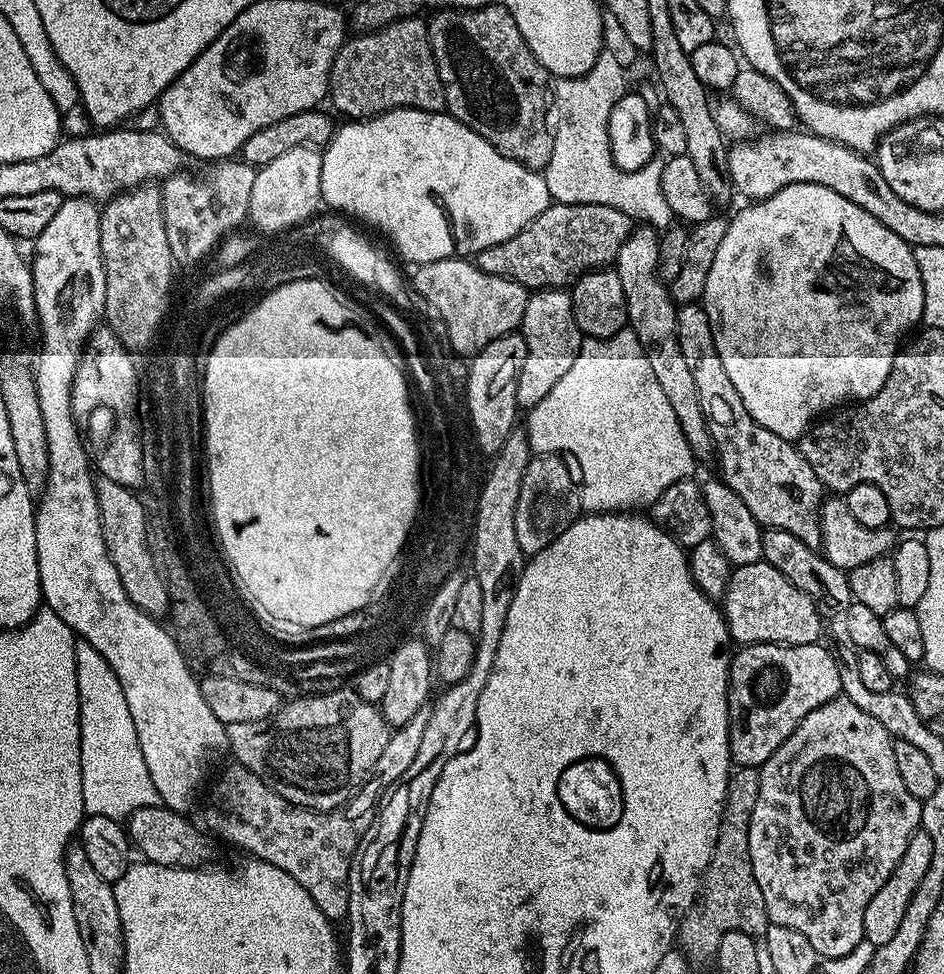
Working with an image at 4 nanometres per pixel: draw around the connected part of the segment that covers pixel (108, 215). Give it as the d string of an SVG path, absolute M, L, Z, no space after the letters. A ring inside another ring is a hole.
M153 182L139 184L129 192L121 192L103 205L100 213L100 245L102 262L106 270L106 302L103 319L113 334L121 340L126 349L132 350L137 344L145 344L157 328L160 313L164 311L166 291L173 291L172 268L174 261L170 254L170 242L166 242L166 226L162 214L161 185Z

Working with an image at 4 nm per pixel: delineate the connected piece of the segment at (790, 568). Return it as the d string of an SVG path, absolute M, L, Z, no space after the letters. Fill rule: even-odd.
M763 529L762 559L770 566L774 566L774 570L781 572L784 577L790 578L790 582L794 582L794 586L798 586L798 590L802 590L802 594L809 596L810 602L814 602L814 606L818 606L821 617L843 617L845 610L854 603L848 572L831 564L817 549L806 546L806 542L802 542L802 538L794 538L794 534L786 534L786 530Z

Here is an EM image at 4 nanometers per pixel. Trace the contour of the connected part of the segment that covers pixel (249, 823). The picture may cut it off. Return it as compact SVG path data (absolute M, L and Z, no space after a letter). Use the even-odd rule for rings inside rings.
M233 763L231 767L217 778L216 785L208 796L203 827L213 837L221 836L226 843L249 852L249 857L278 866L278 870L286 870L286 874L290 874L290 878L294 878L294 882L298 882L298 886L302 886L302 890L306 890L306 894L314 898L314 906L318 906L318 910L322 910L328 920L343 921L348 915L348 871L360 840L372 825L370 814L364 814L370 798L364 798L364 792L360 788L356 792L362 798L354 804L350 812L346 810L338 816L336 808L331 808L328 812L313 812L310 808L299 808L297 804L291 804L289 800L282 798L282 794L270 790L270 786L266 786L266 782L258 778L258 774L246 770L241 764Z

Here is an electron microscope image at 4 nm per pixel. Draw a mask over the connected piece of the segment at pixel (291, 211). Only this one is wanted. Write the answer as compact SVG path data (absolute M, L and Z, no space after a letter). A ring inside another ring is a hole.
M298 146L294 150L286 150L286 154L278 154L274 162L263 164L262 167L256 169L248 207L251 223L256 223L264 232L283 234L288 229L301 225L317 215L316 207L321 207L322 204L321 190L321 149Z

